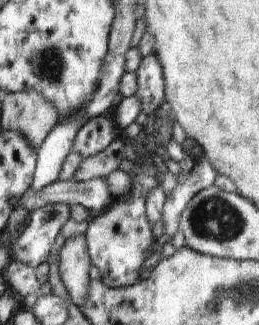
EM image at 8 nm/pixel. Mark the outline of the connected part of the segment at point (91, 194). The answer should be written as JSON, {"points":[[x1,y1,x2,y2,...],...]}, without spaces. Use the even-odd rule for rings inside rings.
{"points":[[58,179,39,191,30,188,20,199,19,205,32,211,48,204,80,205,95,215,109,207,114,200,104,179,89,181],[110,198,113,200,111,201]]}

